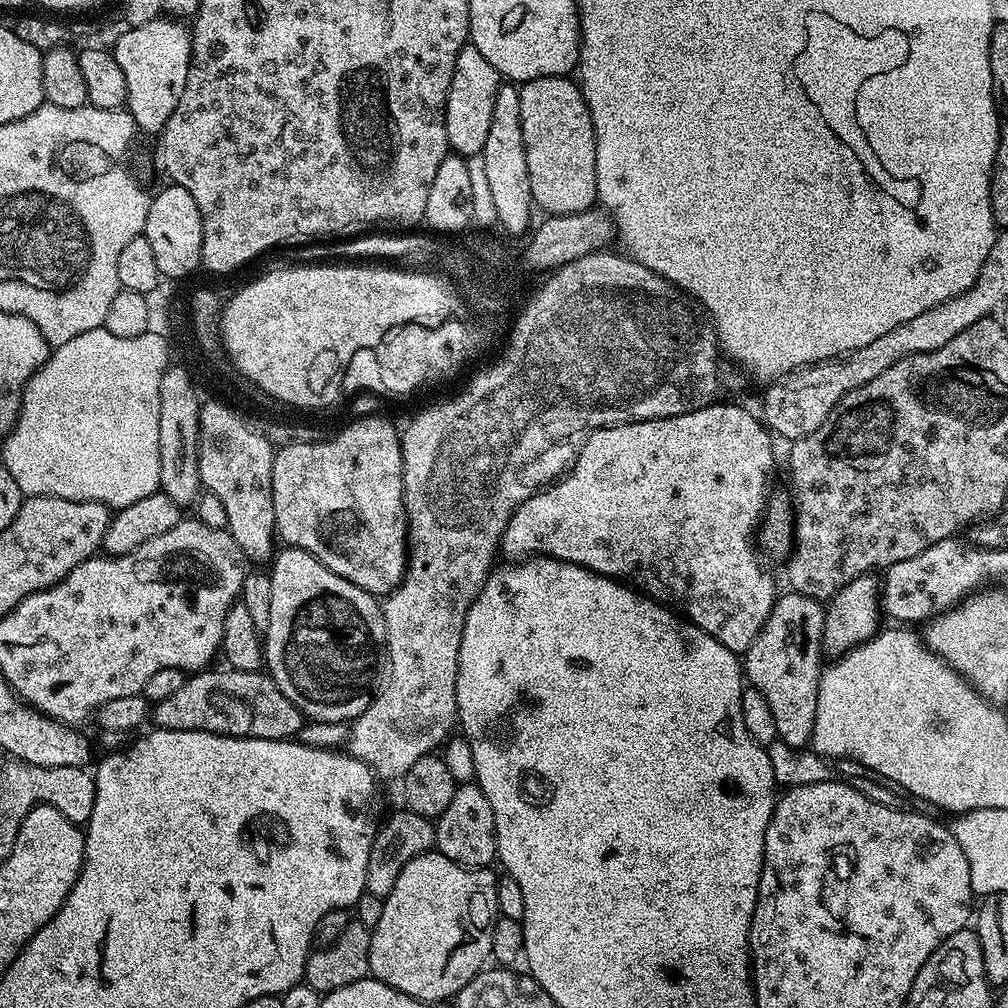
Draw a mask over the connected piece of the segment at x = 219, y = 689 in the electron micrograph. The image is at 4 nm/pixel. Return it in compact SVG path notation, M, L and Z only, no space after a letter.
M221 667L221 672L201 670L189 675L184 685L170 698L155 701L150 720L156 728L198 730L219 736L249 736L267 740L291 740L299 737L306 717L268 675L267 671L243 672Z

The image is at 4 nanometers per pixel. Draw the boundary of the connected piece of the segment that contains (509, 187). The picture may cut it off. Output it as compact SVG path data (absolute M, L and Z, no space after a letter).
M501 83L498 94L494 98L494 118L490 118L490 134L486 137L483 156L491 197L494 198L494 207L497 211L496 224L504 227L512 236L522 235L523 237L533 227L534 205L530 178L526 170L526 150L522 138L520 90L515 83Z

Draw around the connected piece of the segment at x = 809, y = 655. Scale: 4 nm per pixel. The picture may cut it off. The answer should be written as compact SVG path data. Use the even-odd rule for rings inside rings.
M788 590L777 595L776 604L770 610L758 638L749 646L742 656L742 672L747 683L766 698L766 706L770 706L770 714L774 714L774 726L779 743L788 748L807 749L812 743L814 734L814 718L818 714L818 686L822 663L822 645L824 643L824 610L821 601L810 598L806 594Z

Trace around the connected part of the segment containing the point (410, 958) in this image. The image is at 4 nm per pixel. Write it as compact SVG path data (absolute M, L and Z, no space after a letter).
M435 850L423 852L418 858L406 862L402 866L402 874L398 874L398 882L394 882L394 890L384 899L382 906L382 918L378 919L378 924L370 928L372 937L370 938L370 966L368 967L371 979L381 980L386 986L398 990L415 1000L424 1000L429 1006L436 1006L439 1000L451 1001L460 991L462 986L466 986L472 979L481 972L489 963L492 955L492 935L494 926L498 919L498 898L496 897L497 873L492 873L491 867L487 868L464 868L458 862L446 858Z

